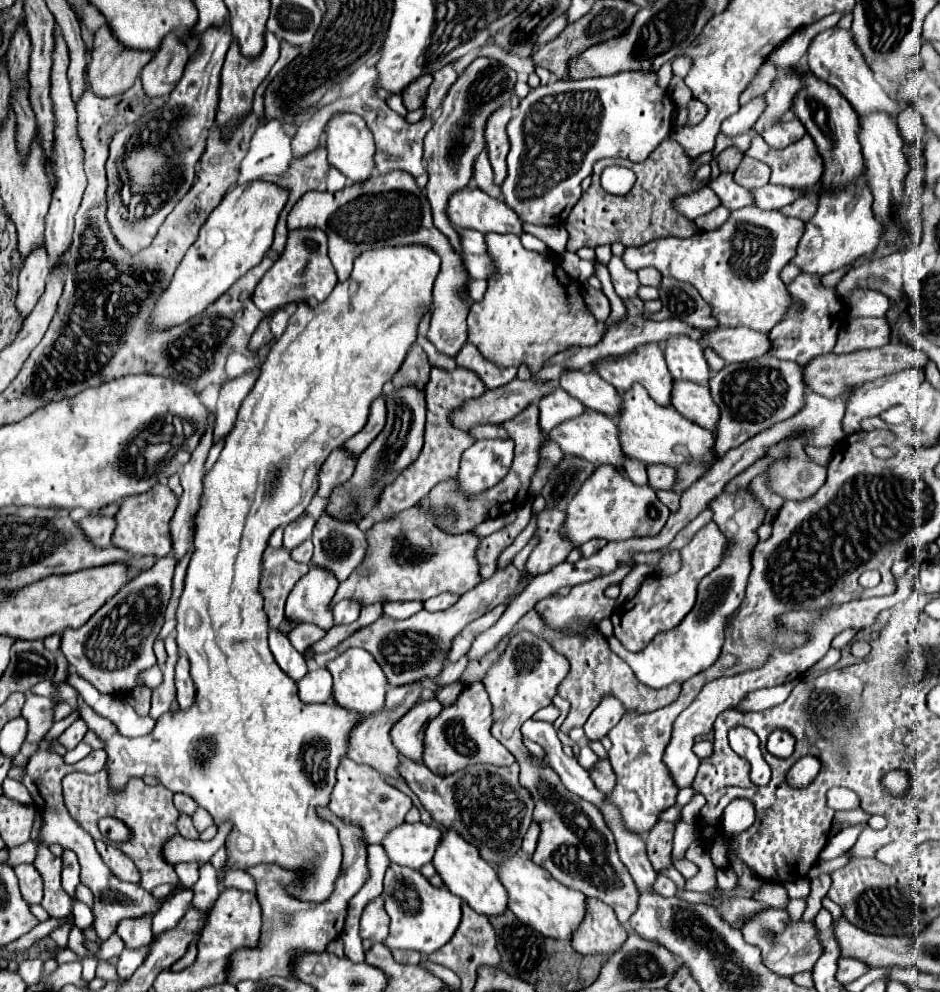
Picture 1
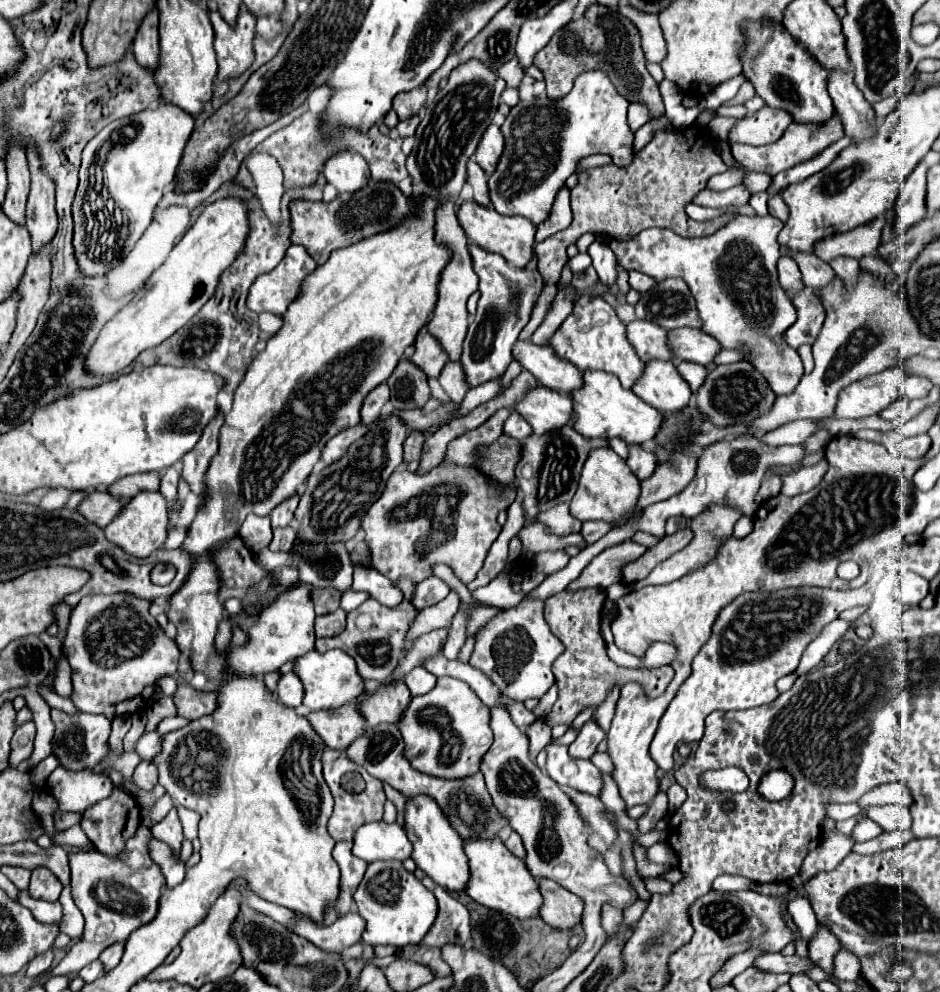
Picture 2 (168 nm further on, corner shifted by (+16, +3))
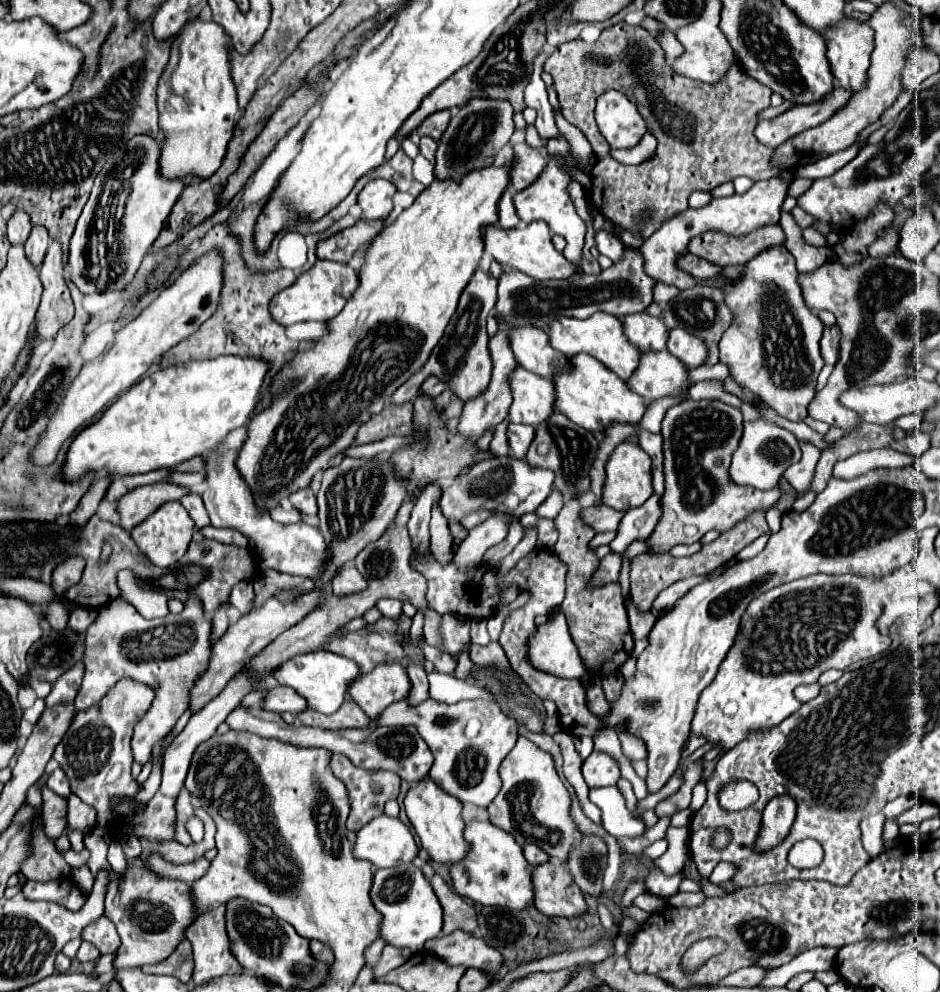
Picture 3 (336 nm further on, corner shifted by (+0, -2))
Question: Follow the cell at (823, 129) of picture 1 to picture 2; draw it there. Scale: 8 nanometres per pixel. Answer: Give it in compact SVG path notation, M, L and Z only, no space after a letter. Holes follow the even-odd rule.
M752 28L748 52L744 52L742 72L754 84L756 94L770 106L786 110L794 122L826 124L834 116L834 104L826 90L828 72L784 28Z

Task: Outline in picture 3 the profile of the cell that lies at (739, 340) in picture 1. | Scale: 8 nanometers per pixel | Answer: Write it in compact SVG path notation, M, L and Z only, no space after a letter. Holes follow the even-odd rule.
M680 327L668 331L666 349L674 357L678 357L684 363L686 369L700 367L704 363L704 357L706 357L704 343L698 341L698 337L692 337L690 333L684 333L684 329L680 329Z

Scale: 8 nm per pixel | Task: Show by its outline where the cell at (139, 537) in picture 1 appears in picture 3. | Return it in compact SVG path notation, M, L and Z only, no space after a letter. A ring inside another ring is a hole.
M172 501L172 503L166 503L162 505L156 513L152 513L152 517L148 517L144 523L136 525L132 529L132 539L136 541L136 545L140 547L140 551L146 553L146 557L156 565L156 567L172 567L188 549L190 541L192 541L192 535L194 535L194 521L192 517L188 515L188 511Z

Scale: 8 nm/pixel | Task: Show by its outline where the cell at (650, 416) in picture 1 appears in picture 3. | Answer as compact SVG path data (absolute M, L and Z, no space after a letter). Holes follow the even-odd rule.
M578 353L568 357L570 369L564 373L558 373L554 377L554 409L564 413L570 421L576 425L588 429L588 431L602 431L612 421L618 423L638 423L642 415L646 413L646 405L640 395L632 393L616 373L610 369L604 369L600 361L594 357L588 357L586 353Z

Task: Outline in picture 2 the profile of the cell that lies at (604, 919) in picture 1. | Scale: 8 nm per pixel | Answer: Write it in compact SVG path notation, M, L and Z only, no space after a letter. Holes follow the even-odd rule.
M540 880L540 892L544 896L540 918L548 926L556 930L572 930L582 922L584 902L576 894L552 880Z

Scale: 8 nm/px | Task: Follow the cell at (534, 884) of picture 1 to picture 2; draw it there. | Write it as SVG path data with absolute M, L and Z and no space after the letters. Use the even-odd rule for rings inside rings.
M500 838L496 840L472 840L464 846L468 864L470 864L470 884L468 896L472 896L478 904L510 914L518 920L536 918L540 914L540 904L544 902L538 880L530 876L522 858L514 856Z

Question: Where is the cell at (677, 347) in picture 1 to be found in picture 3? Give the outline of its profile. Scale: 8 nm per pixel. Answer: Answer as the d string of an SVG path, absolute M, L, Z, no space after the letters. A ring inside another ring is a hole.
M648 313L626 315L622 319L622 329L628 341L632 341L632 345L636 345L640 351L664 349L664 337L668 335L668 329L658 317L652 317Z

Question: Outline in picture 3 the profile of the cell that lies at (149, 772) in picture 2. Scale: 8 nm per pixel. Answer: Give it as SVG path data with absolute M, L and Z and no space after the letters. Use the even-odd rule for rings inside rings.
M182 789L180 797L178 797L178 801L176 801L176 811L178 811L178 815L182 815L182 817L190 817L190 815L194 813L194 809L192 809L192 805L190 805L190 795L188 795L186 789Z

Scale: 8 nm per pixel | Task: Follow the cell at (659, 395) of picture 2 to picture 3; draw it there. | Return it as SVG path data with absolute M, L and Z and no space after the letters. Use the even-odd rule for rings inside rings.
M648 351L648 353L640 353L640 363L636 371L630 375L630 379L626 381L626 385L650 403L666 395L682 393L688 385L688 373L684 365L680 365L680 361L676 361L676 357L672 357L668 351Z

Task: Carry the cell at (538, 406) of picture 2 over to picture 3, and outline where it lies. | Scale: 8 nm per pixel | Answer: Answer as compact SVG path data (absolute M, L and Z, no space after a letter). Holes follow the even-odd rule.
M518 365L512 371L508 383L512 391L512 405L508 409L510 423L538 425L554 411L554 385L550 379L534 375Z

